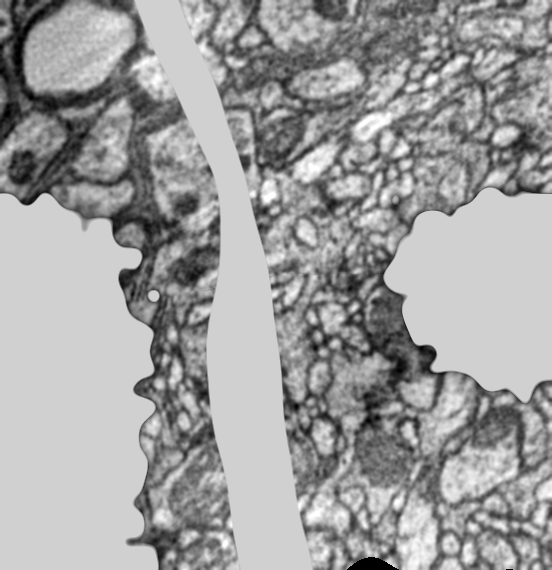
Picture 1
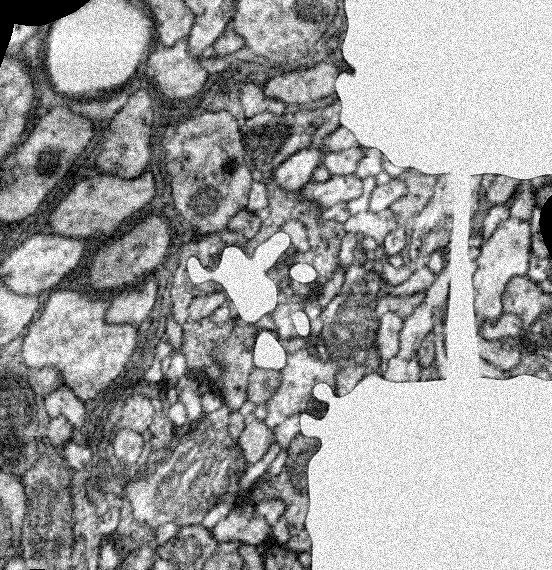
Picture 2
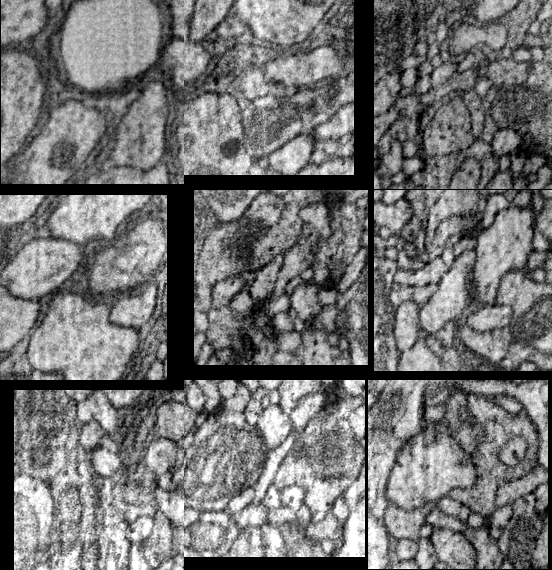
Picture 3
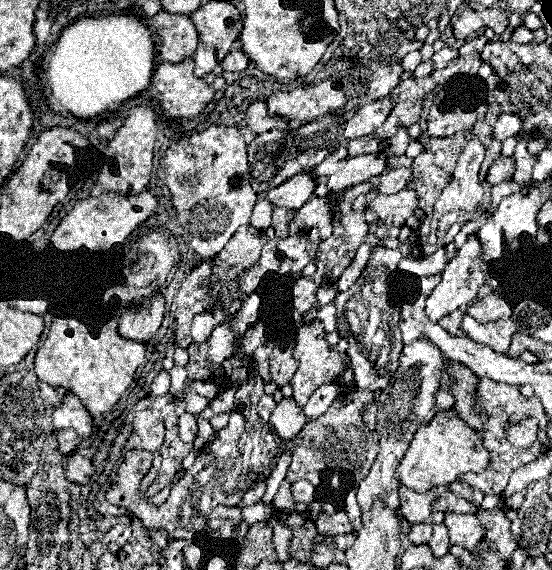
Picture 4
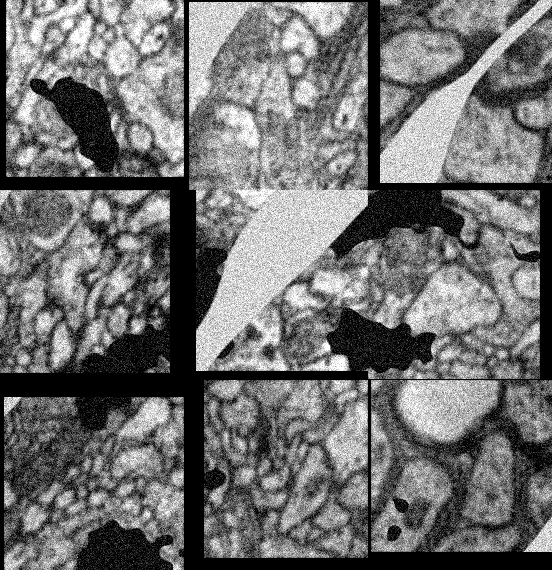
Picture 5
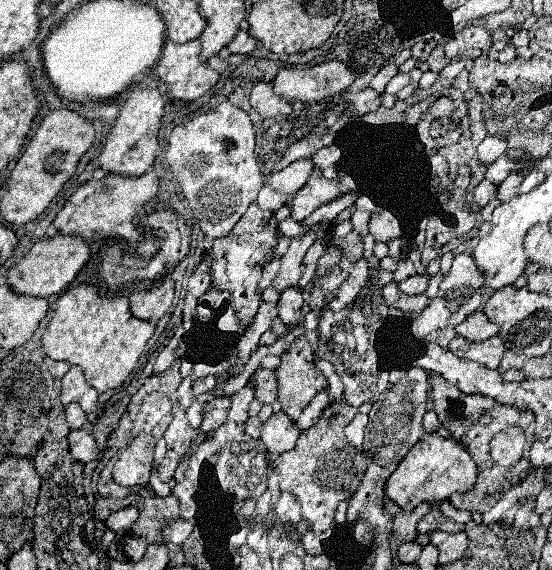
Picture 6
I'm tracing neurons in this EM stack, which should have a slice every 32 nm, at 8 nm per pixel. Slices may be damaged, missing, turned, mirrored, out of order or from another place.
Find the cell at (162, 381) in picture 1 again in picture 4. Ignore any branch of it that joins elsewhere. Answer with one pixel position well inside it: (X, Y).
(162, 384)

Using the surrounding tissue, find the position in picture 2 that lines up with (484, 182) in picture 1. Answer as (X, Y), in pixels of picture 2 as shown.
(496, 184)

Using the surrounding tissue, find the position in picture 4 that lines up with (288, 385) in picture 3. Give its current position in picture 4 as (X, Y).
(301, 379)

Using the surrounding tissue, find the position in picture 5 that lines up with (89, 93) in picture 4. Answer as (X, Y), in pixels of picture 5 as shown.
(445, 418)

